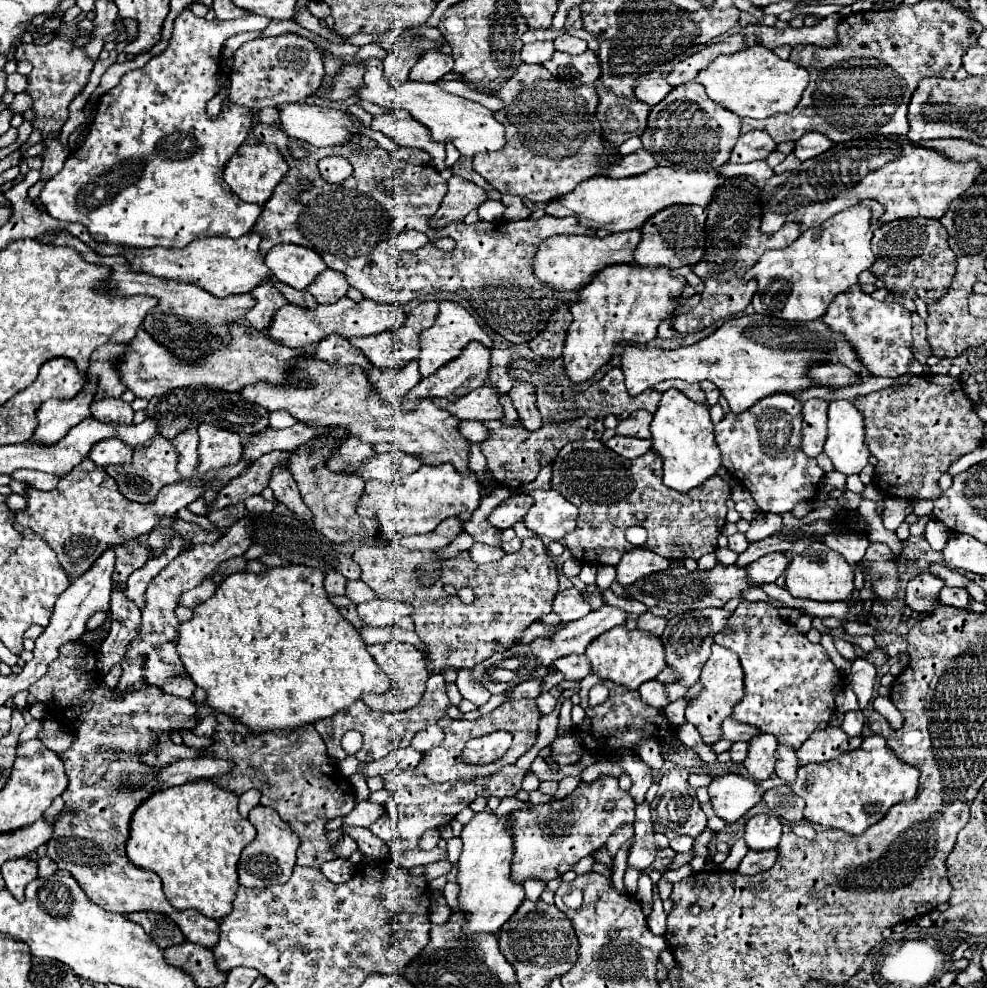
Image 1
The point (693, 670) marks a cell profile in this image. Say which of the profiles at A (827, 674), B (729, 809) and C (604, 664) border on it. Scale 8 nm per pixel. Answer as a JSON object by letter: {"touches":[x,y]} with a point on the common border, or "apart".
{"A":{"touches":[720,630]},"B":"apart","C":{"touches":[664,651]}}

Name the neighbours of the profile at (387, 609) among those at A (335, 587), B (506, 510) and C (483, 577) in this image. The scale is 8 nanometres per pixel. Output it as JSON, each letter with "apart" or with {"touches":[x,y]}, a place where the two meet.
{"A":"apart","B":"apart","C":{"touches":[399,600]}}

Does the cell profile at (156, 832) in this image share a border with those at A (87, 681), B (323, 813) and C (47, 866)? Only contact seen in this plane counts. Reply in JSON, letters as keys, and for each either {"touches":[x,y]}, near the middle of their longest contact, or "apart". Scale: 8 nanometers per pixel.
{"A":{"touches":[155,872]},"B":{"touches":[224,788]},"C":"apart"}

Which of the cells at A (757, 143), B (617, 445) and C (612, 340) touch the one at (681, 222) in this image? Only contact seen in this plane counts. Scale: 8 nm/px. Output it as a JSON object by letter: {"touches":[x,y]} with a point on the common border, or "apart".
{"A":"apart","B":"apart","C":{"touches":[653,266]}}

